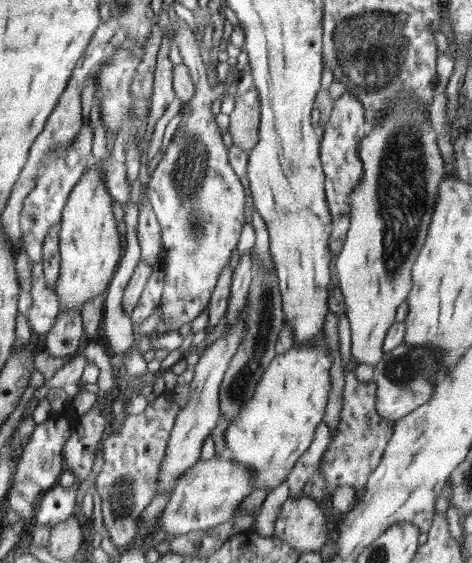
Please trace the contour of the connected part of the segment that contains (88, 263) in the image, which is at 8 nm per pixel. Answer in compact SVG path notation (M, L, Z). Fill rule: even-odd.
M93 160L93 164L88 166L87 172L75 184L62 211L59 240L61 270L55 288L60 311L73 309L81 313L86 300L95 300L105 295L108 289L123 254L111 201L103 184L101 169Z

